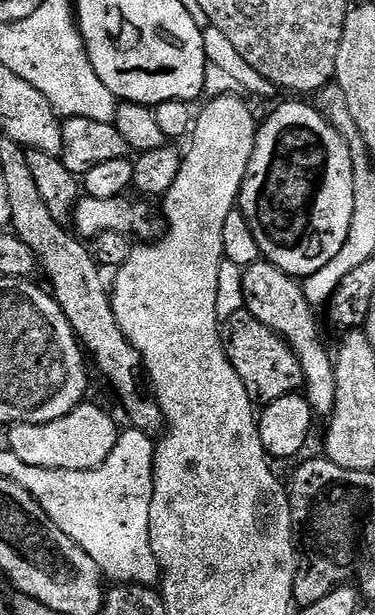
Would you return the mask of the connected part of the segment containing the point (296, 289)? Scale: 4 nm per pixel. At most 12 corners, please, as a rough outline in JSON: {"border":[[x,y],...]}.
{"border":[[274,263],[243,270],[245,310],[286,340],[314,416],[332,415],[335,359],[304,286]]}

